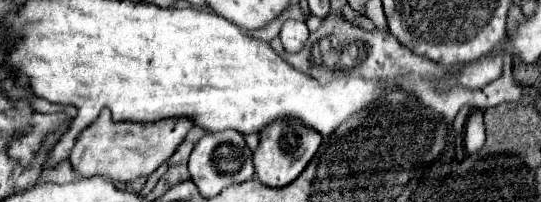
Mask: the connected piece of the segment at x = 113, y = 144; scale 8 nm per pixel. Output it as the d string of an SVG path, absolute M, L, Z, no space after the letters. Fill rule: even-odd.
M102 110L102 114L76 138L68 162L72 164L72 170L84 178L102 174L114 182L134 182L136 178L148 178L160 164L164 164L176 152L190 128L192 122L184 118L148 124L114 122L110 110Z

